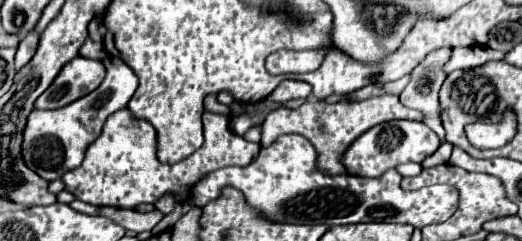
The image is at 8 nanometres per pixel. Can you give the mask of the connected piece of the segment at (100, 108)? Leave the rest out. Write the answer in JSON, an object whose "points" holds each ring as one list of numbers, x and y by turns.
{"points":[[106,58,104,66,106,66,104,82,88,96,82,96,80,100,58,110,32,110,32,114,28,116,22,156,26,166,44,180,52,182,56,178,62,178,62,174,66,174,68,170,80,166,86,148,100,136,106,118,116,110,126,108,128,100,132,98,136,90,136,74,124,64,124,60]]}

